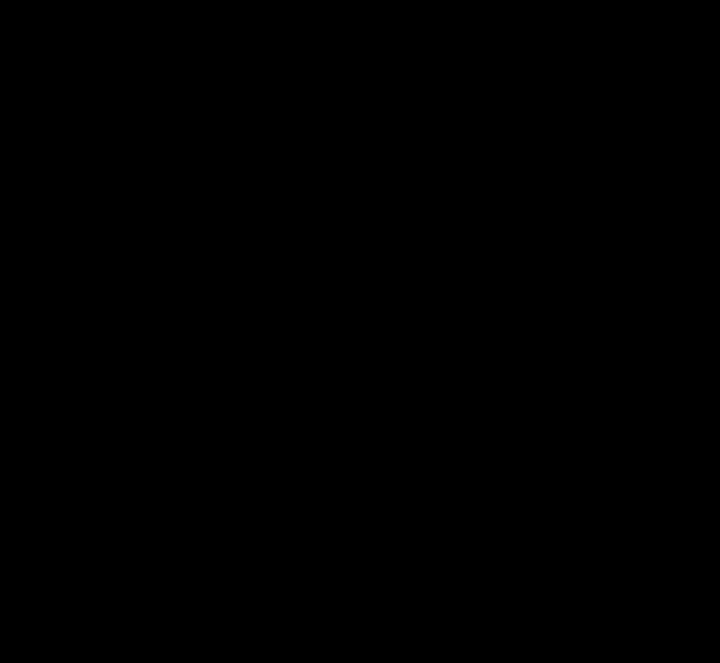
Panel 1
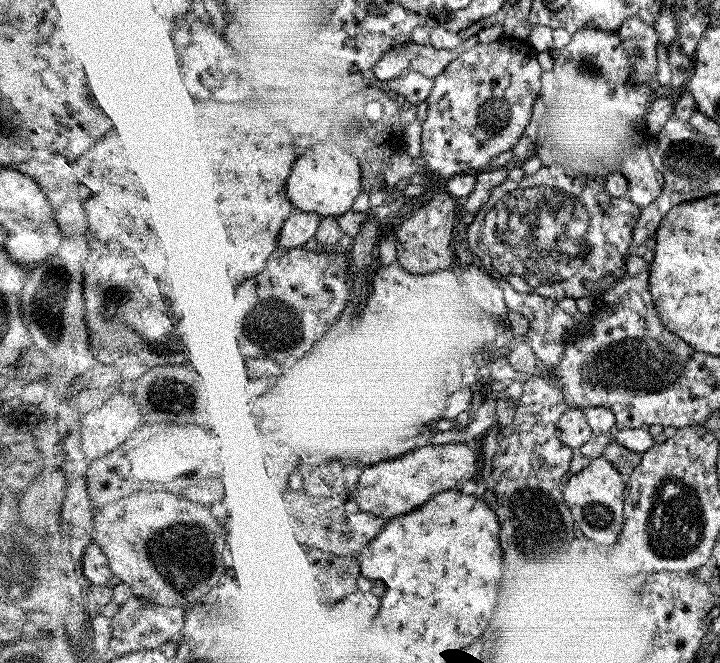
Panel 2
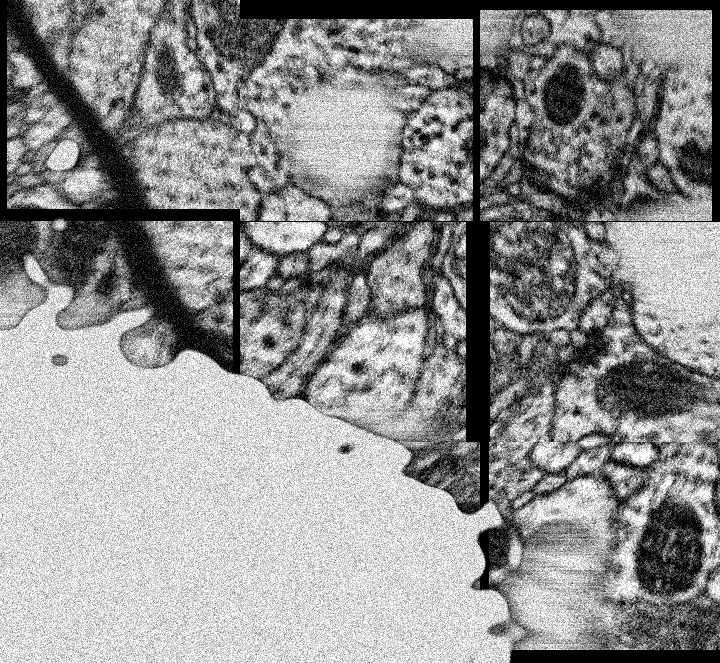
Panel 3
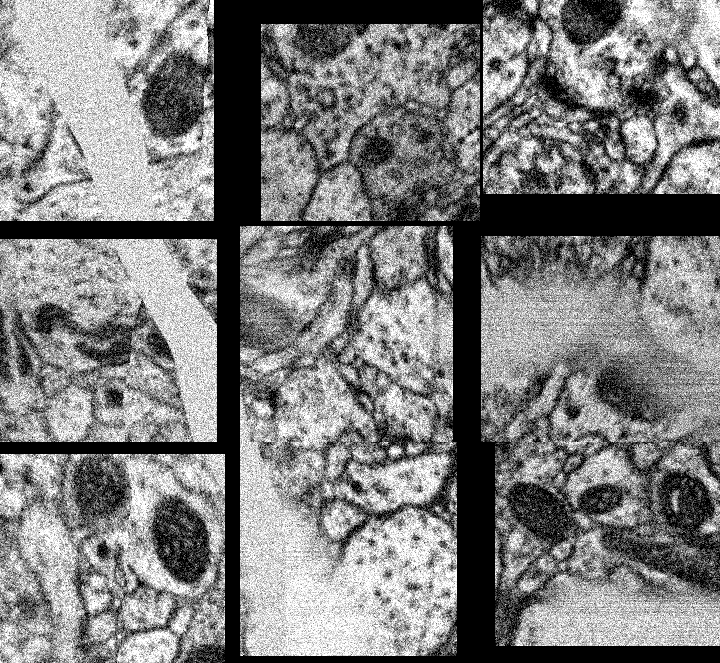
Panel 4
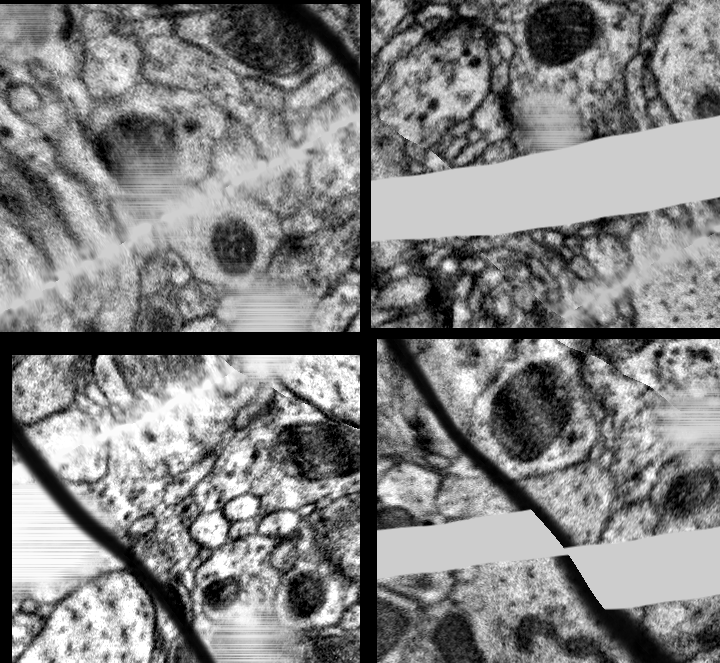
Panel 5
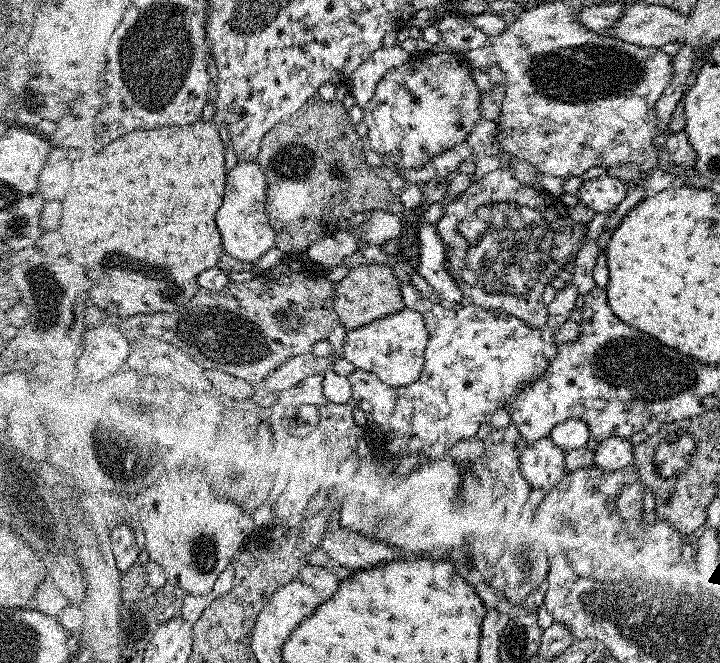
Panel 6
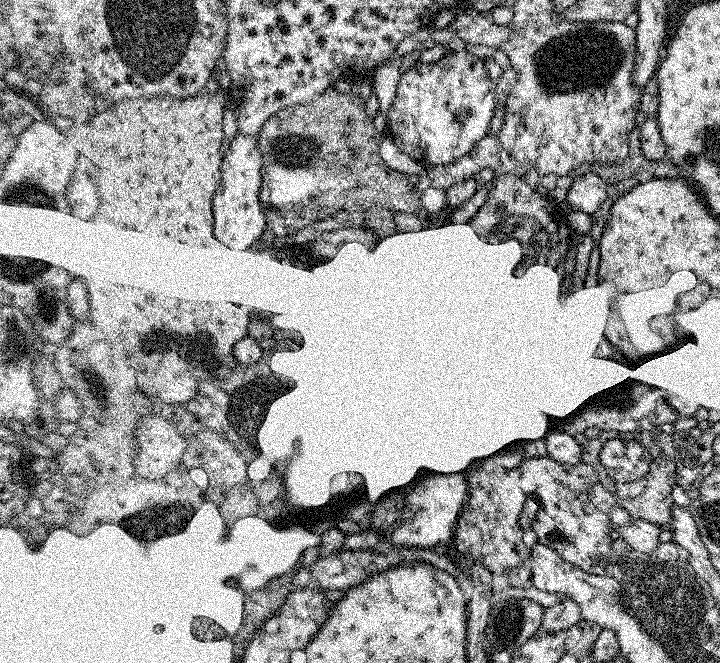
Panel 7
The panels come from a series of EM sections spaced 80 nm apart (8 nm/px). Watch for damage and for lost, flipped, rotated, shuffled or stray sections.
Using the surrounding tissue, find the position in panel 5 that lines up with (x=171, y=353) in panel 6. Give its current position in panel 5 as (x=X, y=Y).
(x=193, y=59)

